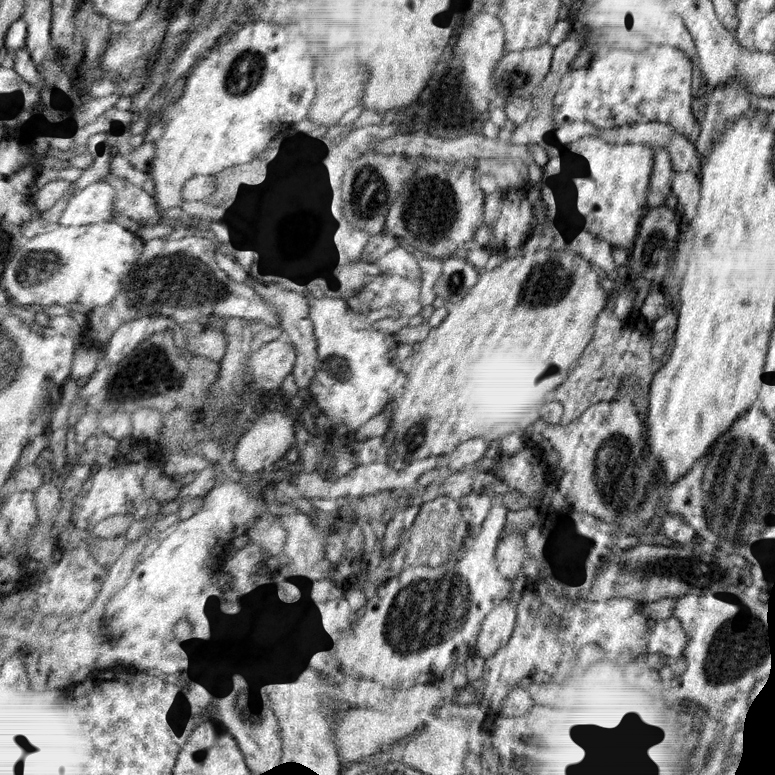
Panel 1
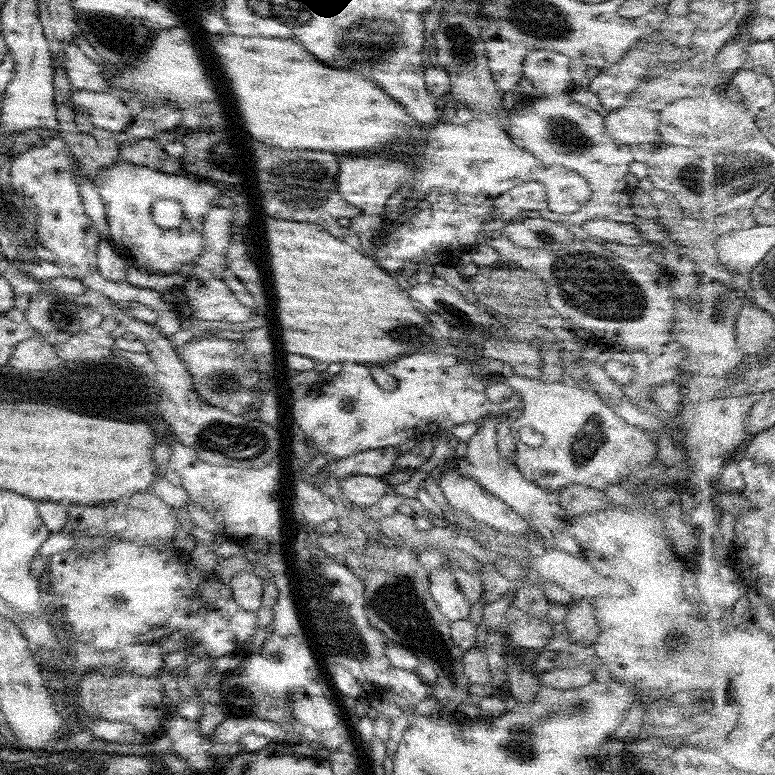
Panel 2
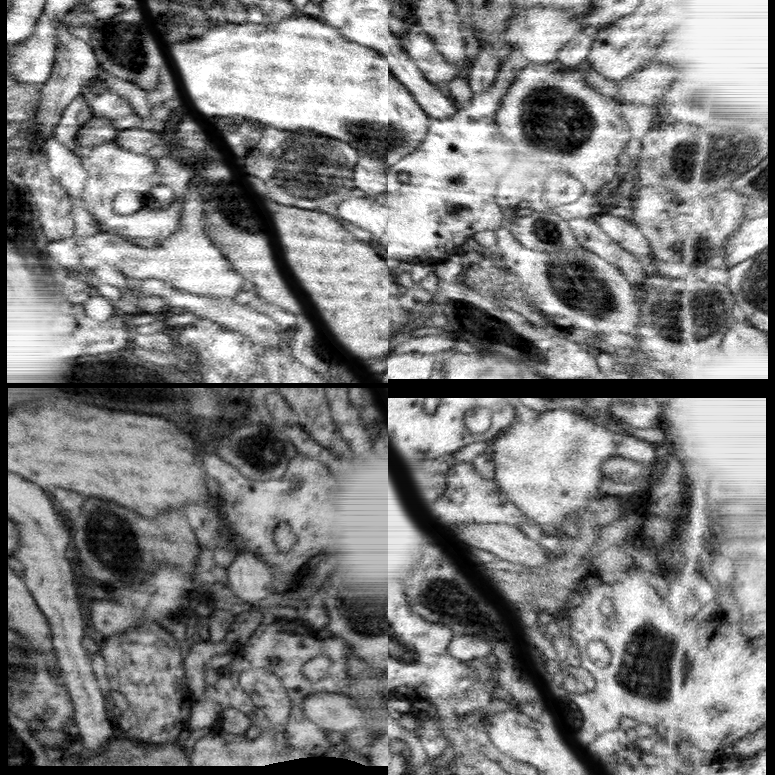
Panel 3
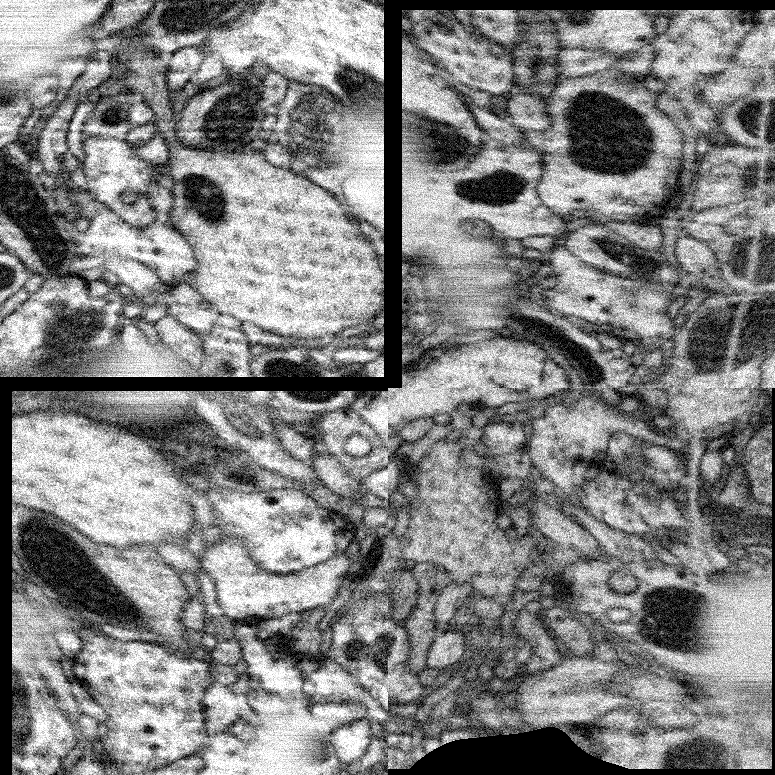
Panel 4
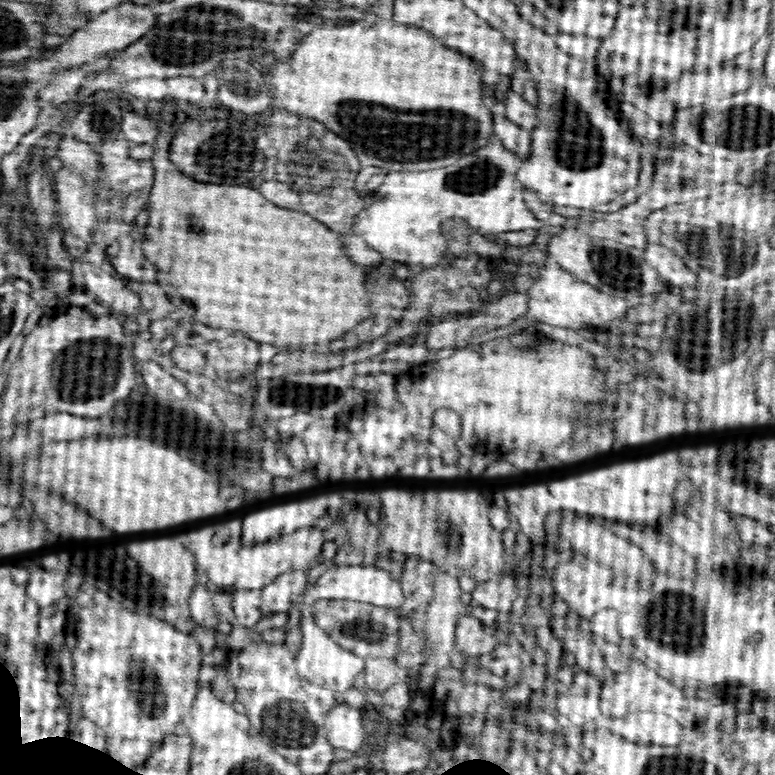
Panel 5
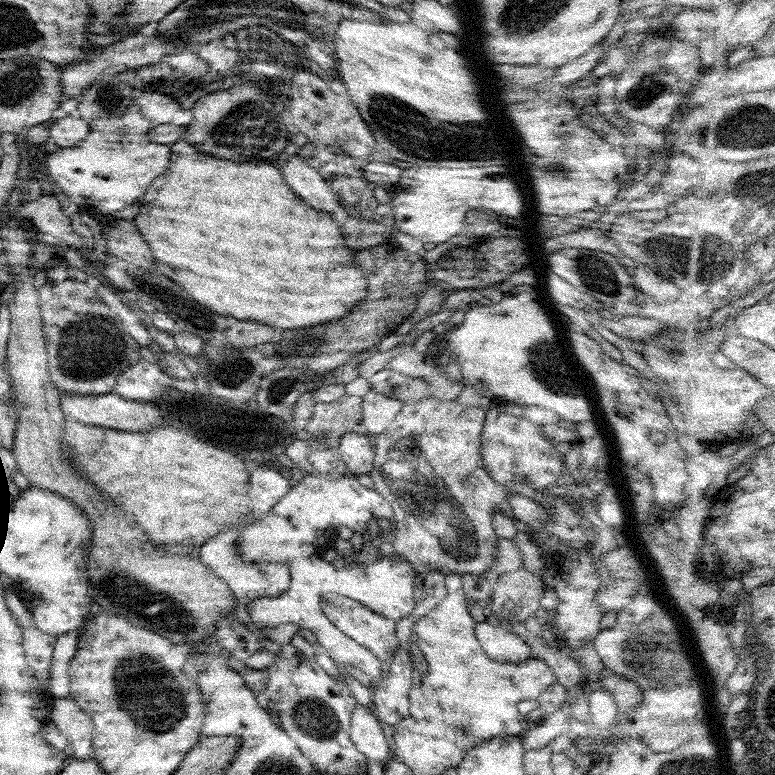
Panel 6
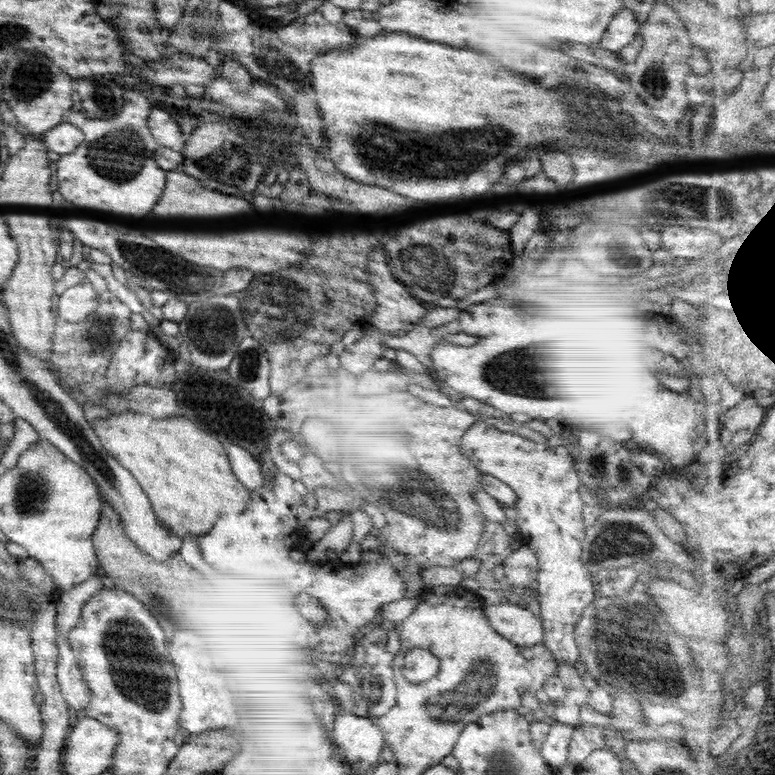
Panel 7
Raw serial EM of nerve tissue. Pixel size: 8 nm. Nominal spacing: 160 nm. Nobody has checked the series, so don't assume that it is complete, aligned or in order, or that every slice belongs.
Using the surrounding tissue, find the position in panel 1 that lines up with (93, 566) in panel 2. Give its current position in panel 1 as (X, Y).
(287, 58)

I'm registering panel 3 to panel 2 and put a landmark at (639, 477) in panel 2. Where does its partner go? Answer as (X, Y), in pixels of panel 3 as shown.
(633, 493)

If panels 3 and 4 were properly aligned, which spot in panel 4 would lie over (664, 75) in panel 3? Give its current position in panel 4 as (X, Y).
(722, 90)

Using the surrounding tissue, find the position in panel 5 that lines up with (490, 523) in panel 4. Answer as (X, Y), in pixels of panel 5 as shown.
(485, 520)

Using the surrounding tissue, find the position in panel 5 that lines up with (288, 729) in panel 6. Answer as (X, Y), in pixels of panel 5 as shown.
(262, 733)

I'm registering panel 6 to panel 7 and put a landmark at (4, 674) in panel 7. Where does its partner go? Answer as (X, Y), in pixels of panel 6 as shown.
(0, 706)

